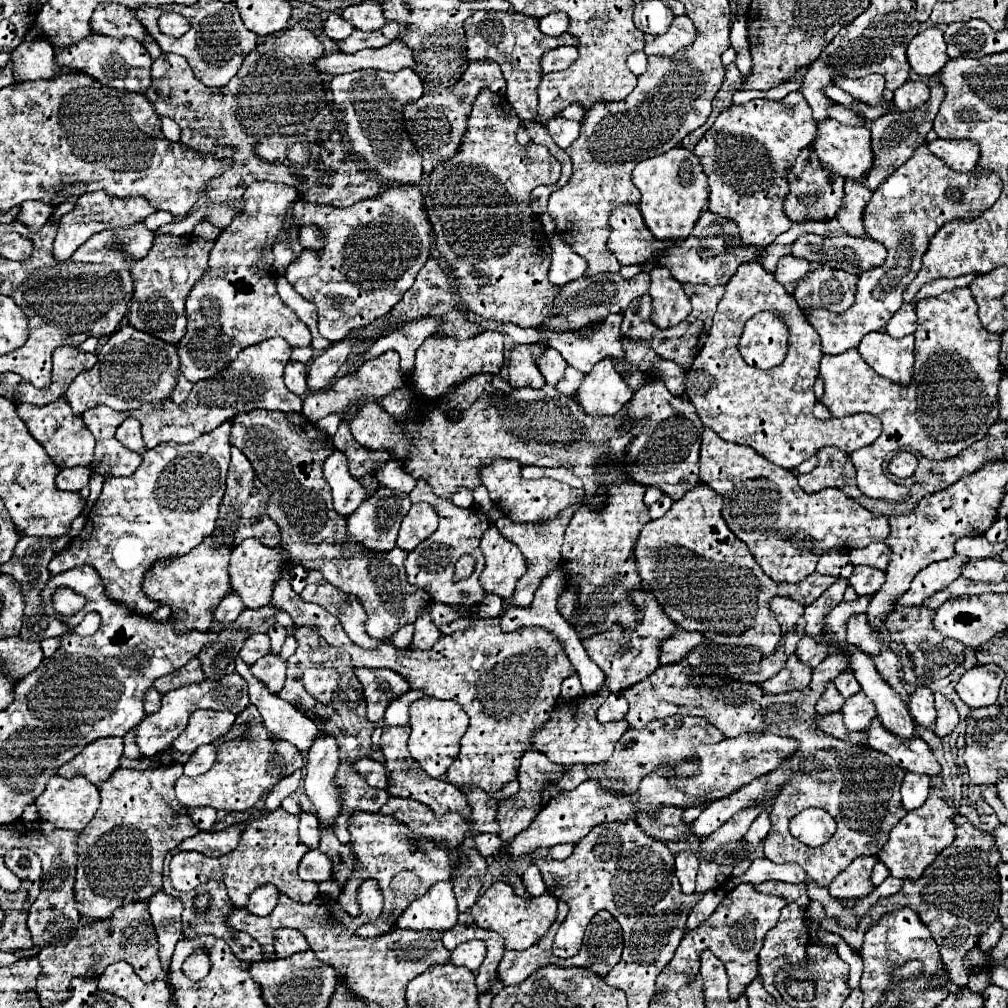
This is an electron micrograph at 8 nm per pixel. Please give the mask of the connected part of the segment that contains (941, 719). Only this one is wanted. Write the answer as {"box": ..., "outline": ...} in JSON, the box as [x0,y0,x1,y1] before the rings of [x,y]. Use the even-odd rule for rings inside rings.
{"box":[934,693,958,737],"outline":[[[934,693],[934,699],[936,699],[934,703],[936,711],[938,711],[934,733],[938,737],[944,737],[952,733],[952,729],[958,725],[958,713],[956,713],[956,707],[952,707],[952,701],[948,701],[948,697],[944,697],[942,693]]]}

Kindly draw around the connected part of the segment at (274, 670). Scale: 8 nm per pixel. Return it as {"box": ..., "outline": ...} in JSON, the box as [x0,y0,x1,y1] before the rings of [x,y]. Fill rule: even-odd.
{"box":[250,653,286,693],"outline":[[[268,653],[264,655],[260,661],[256,661],[250,671],[254,673],[254,677],[258,677],[260,681],[264,681],[274,693],[278,693],[284,687],[284,679],[286,679],[286,659],[282,659],[276,653]]]}

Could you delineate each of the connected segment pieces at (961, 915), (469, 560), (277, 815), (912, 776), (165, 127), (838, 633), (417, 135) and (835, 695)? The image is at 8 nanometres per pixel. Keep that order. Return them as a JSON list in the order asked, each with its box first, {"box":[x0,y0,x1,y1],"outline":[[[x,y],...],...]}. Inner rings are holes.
[{"box":[806,815,1000,987],"outline":[[[958,815],[954,843],[948,845],[948,849],[944,849],[934,859],[934,863],[924,871],[924,875],[918,881],[904,879],[902,891],[876,903],[872,907],[872,913],[868,913],[868,917],[864,917],[860,921],[858,929],[840,929],[836,925],[836,921],[828,919],[822,913],[822,905],[818,901],[810,901],[806,913],[808,913],[810,921],[820,923],[820,927],[824,927],[832,933],[840,933],[850,943],[852,949],[860,949],[868,923],[878,921],[880,915],[884,915],[892,909],[898,909],[898,905],[912,907],[912,909],[916,909],[922,923],[930,929],[934,941],[938,943],[940,957],[952,977],[952,983],[956,983],[958,987],[964,987],[970,977],[970,971],[964,965],[964,955],[966,955],[966,951],[976,947],[982,933],[986,933],[986,929],[998,919],[998,901],[1000,901],[1000,883],[998,883],[1000,877],[998,877],[998,869],[996,869],[998,863],[1000,863],[1000,853],[994,845],[994,837],[986,831],[976,829],[972,823],[962,821],[962,815]]]},{"box":[454,555,475,581],"outline":[[[463,555],[455,565],[454,579],[460,581],[460,579],[466,579],[470,577],[474,570],[475,561],[470,555]]]},{"box":[170,807,318,907],"outline":[[[278,807],[272,813],[248,823],[238,847],[224,857],[210,858],[200,853],[184,851],[174,853],[170,861],[170,879],[176,891],[192,891],[194,887],[210,879],[222,881],[228,889],[228,897],[236,907],[246,905],[248,895],[266,883],[276,885],[280,893],[292,897],[294,901],[310,903],[318,895],[318,885],[306,883],[298,877],[298,863],[308,851],[310,849],[298,837],[298,815],[290,815],[282,807]]]},{"box":[900,773,930,811],"outline":[[[906,773],[900,793],[902,793],[902,807],[906,811],[920,807],[930,793],[930,777],[918,773]]]},{"box":[160,119,180,141],"outline":[[[160,119],[162,121],[162,133],[164,133],[164,137],[168,137],[170,141],[178,141],[180,139],[180,129],[178,129],[178,125],[176,125],[176,121],[172,121],[172,119]]]},{"box":[824,597,872,643],"outline":[[[858,597],[856,601],[842,601],[840,605],[836,605],[830,613],[828,613],[828,617],[824,619],[824,625],[826,625],[826,633],[830,635],[830,639],[832,639],[832,635],[834,635],[834,641],[836,643],[840,643],[840,641],[844,641],[846,639],[846,621],[848,621],[848,617],[850,615],[856,615],[856,613],[864,613],[866,611],[866,607],[868,607],[868,603],[870,603],[870,599],[872,597]]]},{"box":[404,61,506,173],"outline":[[[474,61],[468,65],[460,81],[442,93],[426,93],[416,103],[404,105],[404,123],[408,129],[408,135],[416,147],[416,151],[422,157],[422,169],[424,173],[432,173],[436,165],[456,157],[460,149],[460,141],[464,137],[468,113],[472,111],[472,103],[478,97],[480,89],[490,89],[496,95],[506,95],[506,81],[502,77],[500,65],[494,61]]]},{"box":[816,681,844,713],"outline":[[[828,681],[828,687],[824,689],[824,693],[820,695],[818,703],[816,703],[816,711],[818,713],[832,713],[832,711],[840,711],[844,703],[844,697],[838,693],[838,689],[834,687],[832,681]]]}]

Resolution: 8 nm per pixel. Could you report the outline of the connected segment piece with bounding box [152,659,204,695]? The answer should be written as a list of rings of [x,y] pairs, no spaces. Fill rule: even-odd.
[[[192,659],[184,665],[184,669],[178,669],[176,673],[170,673],[170,675],[164,675],[160,679],[154,681],[154,689],[158,693],[168,693],[172,689],[178,689],[178,687],[184,687],[184,685],[192,685],[192,683],[200,683],[204,681],[204,673],[200,669],[200,661],[198,659]]]

